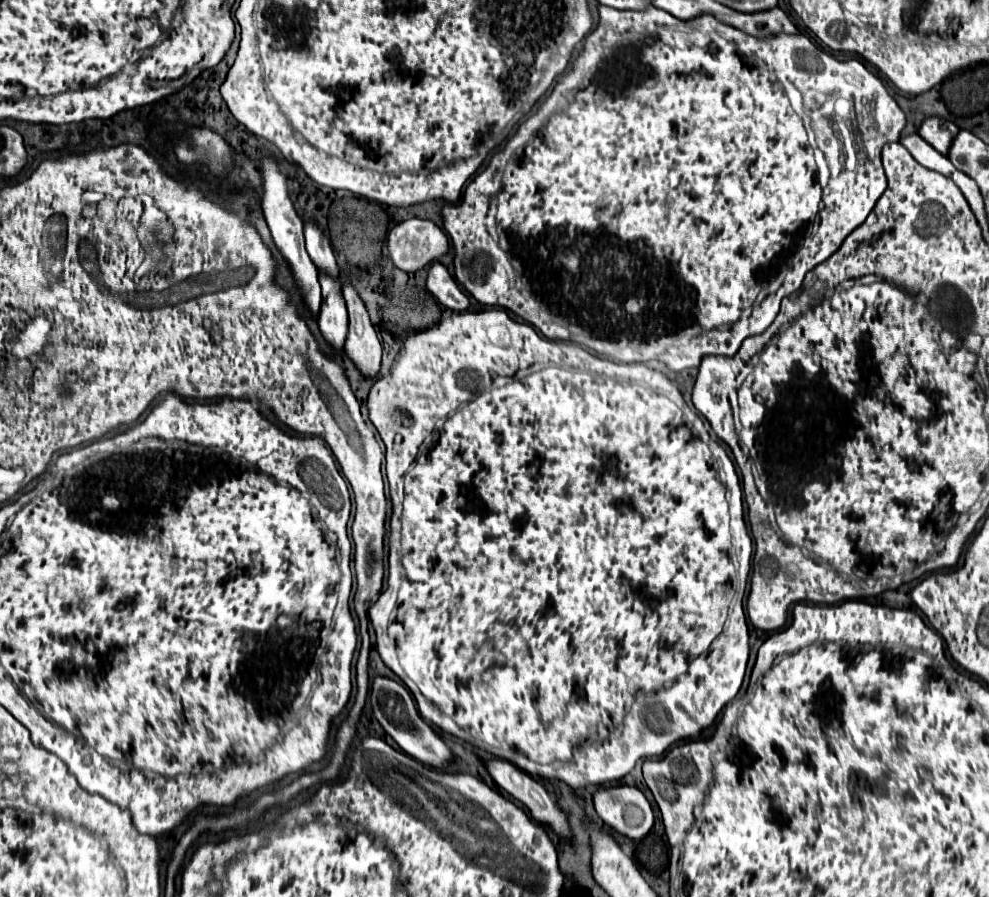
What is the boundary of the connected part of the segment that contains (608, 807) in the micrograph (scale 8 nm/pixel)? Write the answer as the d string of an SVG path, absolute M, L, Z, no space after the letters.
M635 786L599 788L593 796L599 818L627 838L643 838L653 828L653 810Z

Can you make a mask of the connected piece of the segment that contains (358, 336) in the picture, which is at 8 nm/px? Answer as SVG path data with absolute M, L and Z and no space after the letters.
M351 284L343 286L343 298L349 310L349 334L345 354L365 378L377 378L381 370L381 342L369 320L367 308Z

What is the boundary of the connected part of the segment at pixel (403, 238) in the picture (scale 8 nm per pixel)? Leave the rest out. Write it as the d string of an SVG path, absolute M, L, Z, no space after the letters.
M411 218L397 224L387 238L389 256L397 268L417 272L449 252L445 232L431 220Z

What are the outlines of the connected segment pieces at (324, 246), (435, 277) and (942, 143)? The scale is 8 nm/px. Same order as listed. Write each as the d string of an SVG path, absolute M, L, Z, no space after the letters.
M305 222L305 240L307 240L307 252L317 266L319 272L325 272L331 278L339 276L339 266L333 256L333 248L325 234L311 222Z
M439 262L431 264L429 278L427 278L427 290L449 310L463 312L469 308L469 298L461 290L461 286L453 280L453 276L447 272L447 268Z
M927 118L923 122L923 126L919 128L919 136L925 138L935 150L939 150L941 154L947 154L951 148L953 138L957 136L959 128L943 118Z

